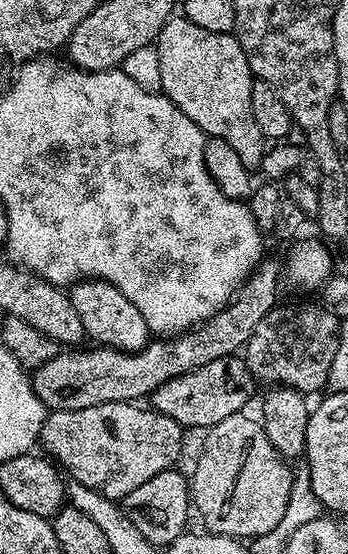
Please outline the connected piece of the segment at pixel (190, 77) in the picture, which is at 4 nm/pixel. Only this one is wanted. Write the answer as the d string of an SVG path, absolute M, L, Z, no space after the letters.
M171 17L156 40L160 57L161 94L192 117L209 138L223 138L239 154L247 169L258 169L268 150L268 141L252 117L252 85L256 82L233 34L208 33L185 17Z

